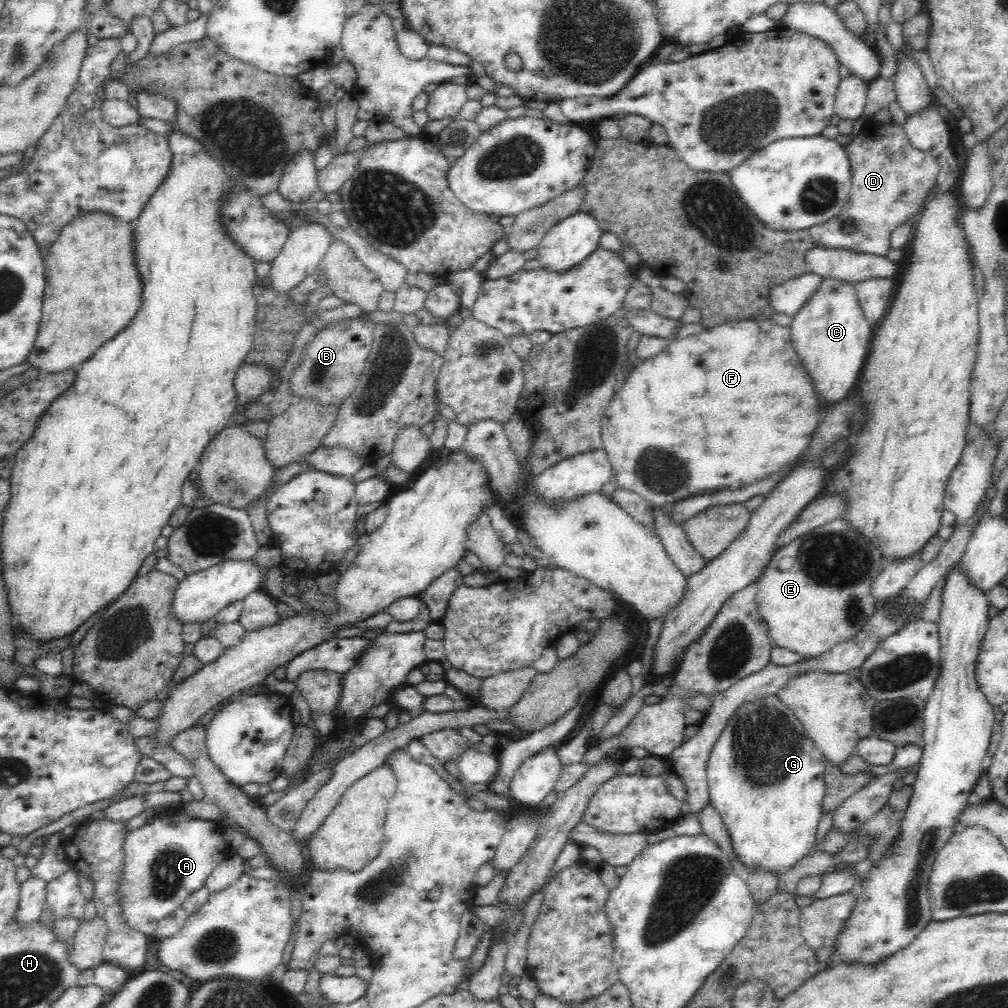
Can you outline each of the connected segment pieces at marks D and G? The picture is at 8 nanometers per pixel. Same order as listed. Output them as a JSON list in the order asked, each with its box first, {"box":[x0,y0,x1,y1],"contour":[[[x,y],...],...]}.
[{"box":[809,118,943,256],"contour":[[[874,118],[866,120],[860,134],[845,145],[852,167],[851,193],[845,208],[834,219],[810,227],[809,234],[815,245],[828,249],[843,249],[862,254],[885,256],[890,250],[890,236],[892,232],[909,222],[915,220],[922,212],[922,202],[927,192],[933,187],[936,178],[940,178],[943,169],[934,155],[914,147],[908,140],[903,125],[894,123],[880,123]]]},{"box":[707,696,826,876],"contour":[[[778,696],[743,704],[735,713],[733,720],[730,720],[728,727],[720,734],[712,750],[707,765],[707,783],[709,786],[709,798],[713,802],[714,809],[719,812],[730,837],[731,851],[737,858],[737,862],[741,864],[739,874],[745,876],[752,872],[773,872],[779,875],[782,872],[786,872],[786,870],[790,870],[790,868],[794,868],[802,858],[811,853],[810,850],[816,844],[818,826],[823,816],[822,802],[825,796],[824,768],[826,768],[826,763],[824,755],[813,744],[813,740],[805,736],[804,727],[802,727],[800,721],[780,702]]]}]

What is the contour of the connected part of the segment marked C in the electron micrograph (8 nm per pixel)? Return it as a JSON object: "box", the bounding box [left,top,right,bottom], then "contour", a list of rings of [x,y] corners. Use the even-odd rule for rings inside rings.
{"box":[788,277,874,406],"contour":[[[822,277],[816,292],[791,316],[788,327],[792,345],[816,381],[820,398],[824,396],[826,406],[842,400],[858,383],[874,334],[860,305],[856,283]]]}

